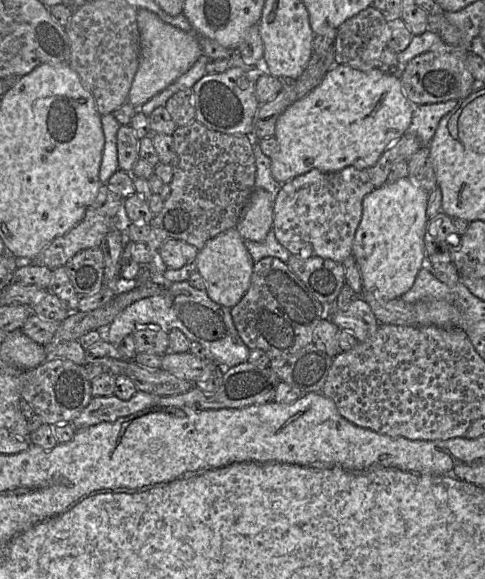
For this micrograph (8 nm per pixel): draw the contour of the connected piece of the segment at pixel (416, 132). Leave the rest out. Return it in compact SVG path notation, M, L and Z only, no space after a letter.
M458 100L414 106L411 124L406 133L416 136L424 146L431 142L441 119L452 111Z

